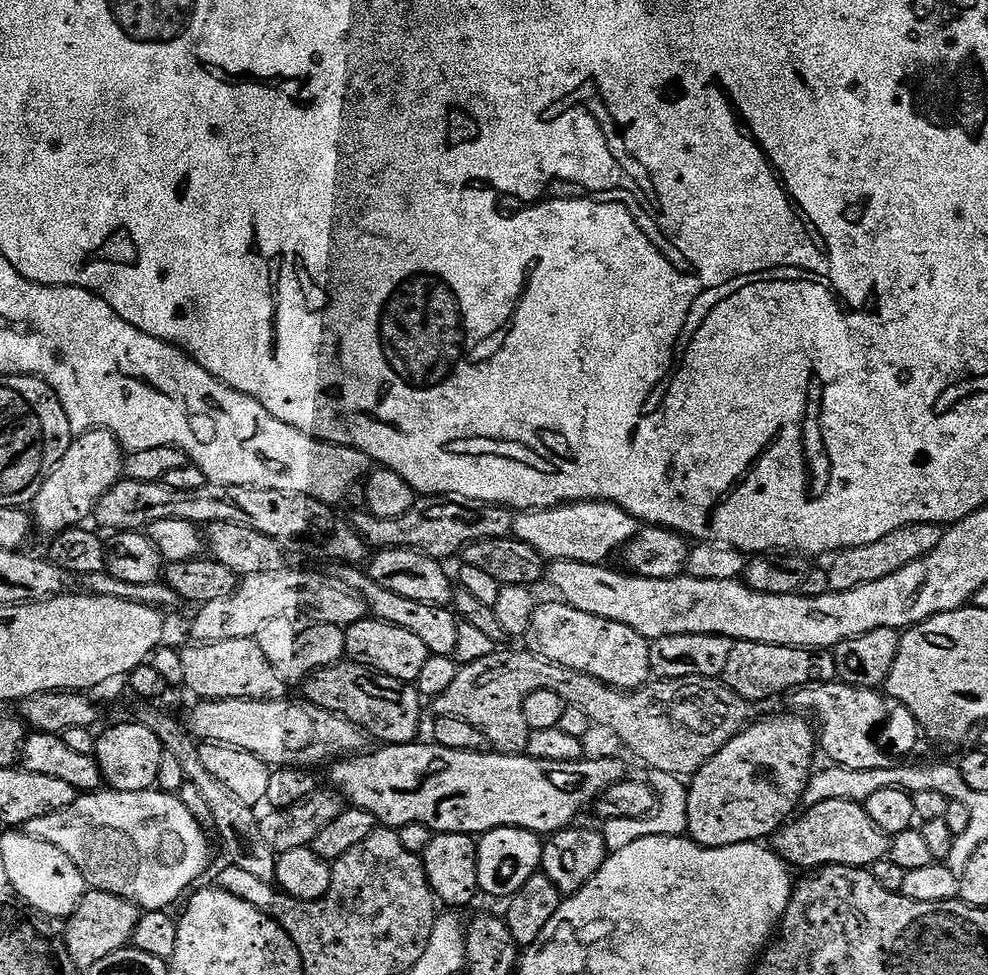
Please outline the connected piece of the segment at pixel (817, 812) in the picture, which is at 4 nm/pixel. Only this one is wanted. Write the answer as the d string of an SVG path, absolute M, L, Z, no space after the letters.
M842 799L805 807L771 837L770 847L793 869L815 870L831 864L871 869L880 860L889 859L892 837L887 836L874 822L870 822L870 814L866 814L859 799Z

